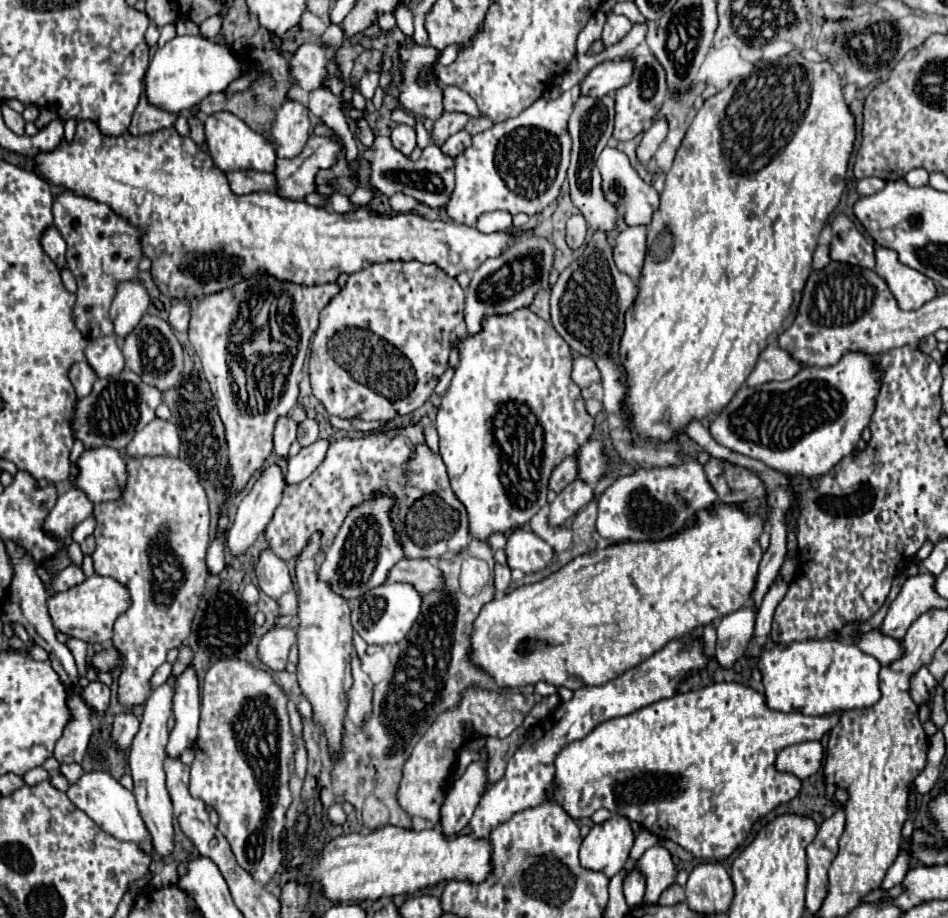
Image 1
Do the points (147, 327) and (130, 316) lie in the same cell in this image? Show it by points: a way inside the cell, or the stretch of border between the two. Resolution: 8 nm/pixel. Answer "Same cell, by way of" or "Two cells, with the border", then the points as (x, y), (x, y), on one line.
Two cells, with the border (120, 342), (132, 332), (142, 319), (142, 316), (148, 312)

